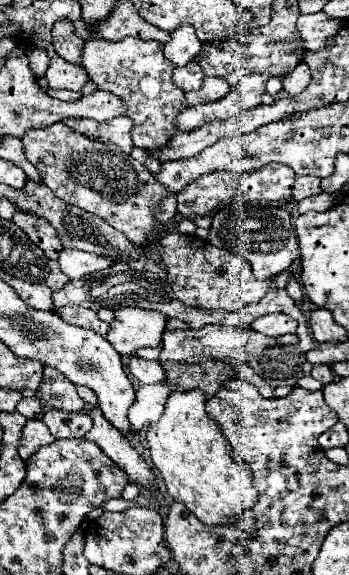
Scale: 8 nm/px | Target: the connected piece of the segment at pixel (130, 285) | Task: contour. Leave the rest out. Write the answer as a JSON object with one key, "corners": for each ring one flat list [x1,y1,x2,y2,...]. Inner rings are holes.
{"corners":[[296,261,290,269,286,269,284,273,280,273,274,281,276,281,276,289,270,289,266,293,266,297,260,299,260,303,256,303,254,307,244,307,236,313,228,313,228,311,208,311,208,309,192,309,188,305,184,305,182,301,176,299,176,295,172,293,172,287,168,285,168,281,162,281,158,279,154,273,146,273,146,271,136,271,136,269,130,269,126,265,126,271,118,271,118,273,106,273,106,271,100,271,100,273,92,273,92,277,86,277,84,281,70,281,64,289,56,291,52,295,54,299,54,307,60,309,60,307,68,307,68,305,82,305,82,307,90,307,92,311,100,311,100,309,118,309,118,307,140,307,140,309,154,309,154,311,160,311,164,313,166,317,178,317,182,319,184,323,188,323,188,327,196,329,196,327,204,327,208,323,214,323,214,325,234,325,234,327,248,327,256,317,260,315,268,315,272,311,282,311,290,317,294,317,298,321,298,333,300,335,300,349,306,353,308,349,316,347,316,343,312,341,312,335,308,331,308,323,306,323,306,315,302,315,302,311,296,307,296,303,286,297,286,283,298,275,300,271,300,261]]}

